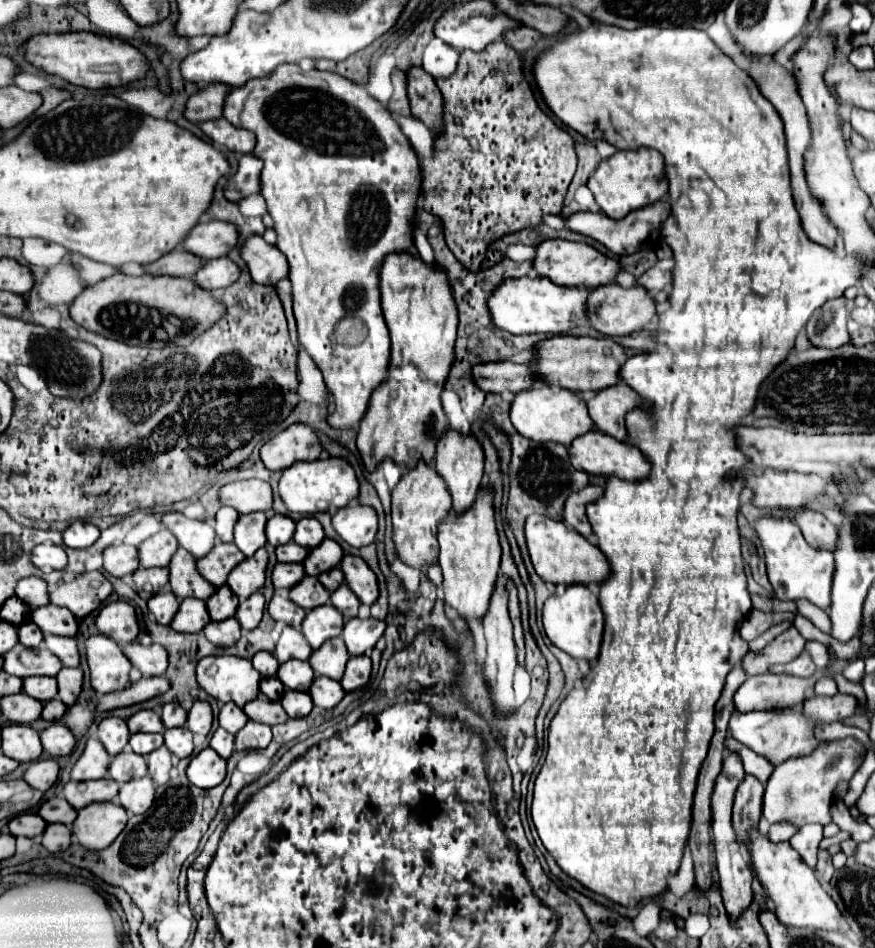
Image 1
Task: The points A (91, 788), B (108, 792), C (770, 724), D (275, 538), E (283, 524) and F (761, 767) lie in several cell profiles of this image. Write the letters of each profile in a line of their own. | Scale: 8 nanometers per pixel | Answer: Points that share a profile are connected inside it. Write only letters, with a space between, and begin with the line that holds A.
A B
C
D E
F

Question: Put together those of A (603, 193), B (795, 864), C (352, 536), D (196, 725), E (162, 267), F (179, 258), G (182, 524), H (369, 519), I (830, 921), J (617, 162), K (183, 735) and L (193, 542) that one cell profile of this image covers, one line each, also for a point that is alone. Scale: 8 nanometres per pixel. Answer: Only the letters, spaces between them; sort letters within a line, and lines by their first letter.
A J
B I
C H
D
E F
G L
K

